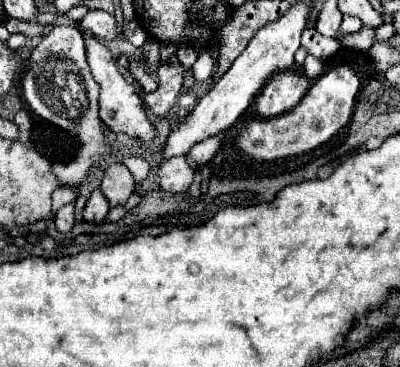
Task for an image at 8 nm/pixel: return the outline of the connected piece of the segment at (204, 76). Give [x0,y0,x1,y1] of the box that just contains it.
[194,50,214,82]

